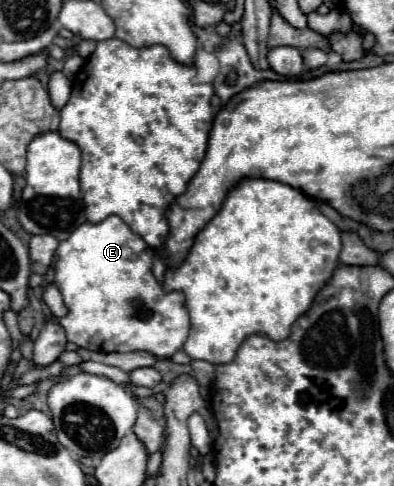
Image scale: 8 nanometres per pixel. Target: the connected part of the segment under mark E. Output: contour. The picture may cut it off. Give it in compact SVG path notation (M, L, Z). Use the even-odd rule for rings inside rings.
M111 215L95 225L83 223L65 241L61 241L53 269L55 283L67 307L67 315L57 319L57 323L65 329L67 341L89 351L147 351L157 359L171 359L173 353L183 347L189 335L189 315L183 293L163 293L163 287L153 277L153 255L155 251L117 215Z

